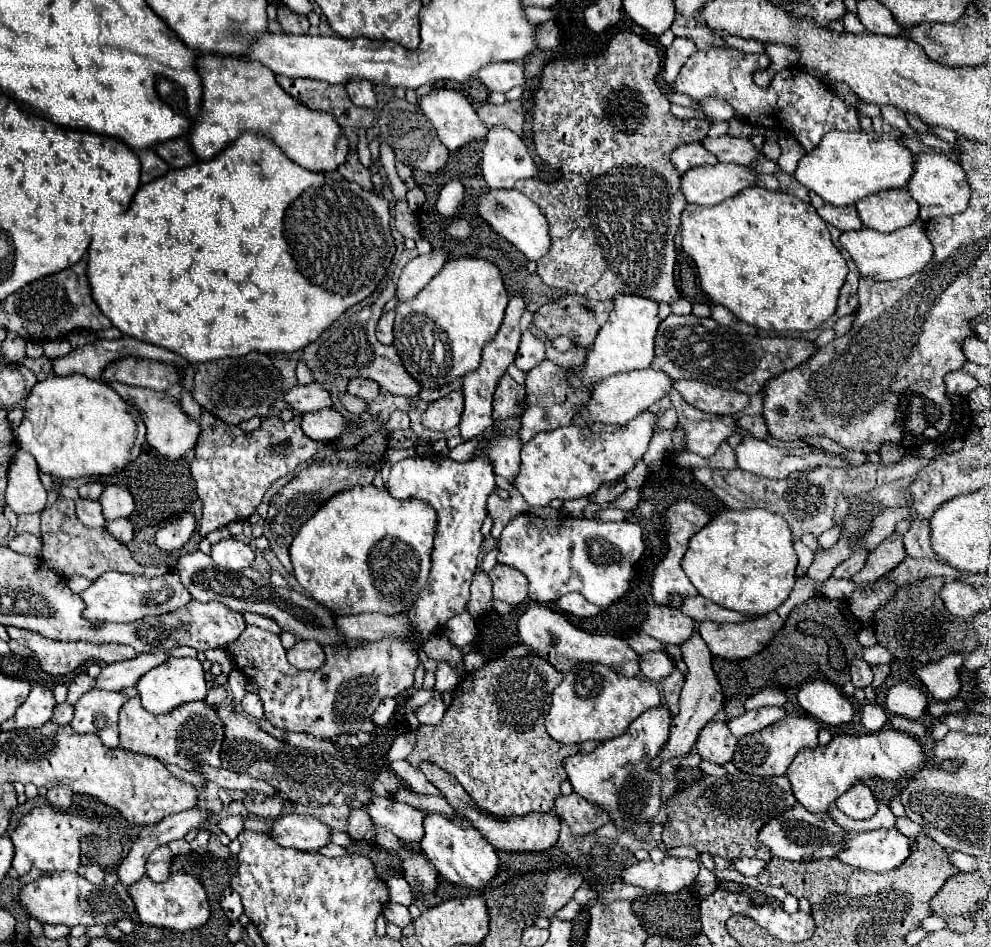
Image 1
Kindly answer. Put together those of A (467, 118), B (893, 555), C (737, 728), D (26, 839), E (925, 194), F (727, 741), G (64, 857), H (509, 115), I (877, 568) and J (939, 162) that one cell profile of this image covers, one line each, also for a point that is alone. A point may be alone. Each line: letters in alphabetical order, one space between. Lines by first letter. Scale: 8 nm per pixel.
A
B I
C
D G
E J
F
H

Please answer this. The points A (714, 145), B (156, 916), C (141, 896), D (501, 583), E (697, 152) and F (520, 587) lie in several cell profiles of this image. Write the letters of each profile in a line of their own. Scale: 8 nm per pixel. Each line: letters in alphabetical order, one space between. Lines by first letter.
A
B C
D F
E

